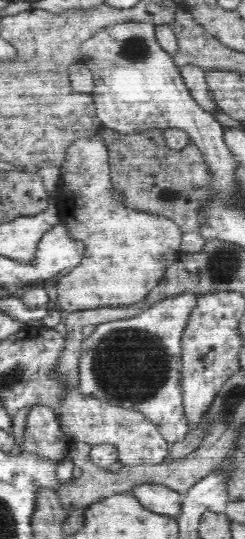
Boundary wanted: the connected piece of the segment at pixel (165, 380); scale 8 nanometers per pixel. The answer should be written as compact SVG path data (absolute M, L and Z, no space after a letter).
M183 292L159 300L134 317L96 325L95 330L82 340L77 380L81 393L142 412L169 444L184 440L192 429L182 399L181 340L195 306L197 297Z

